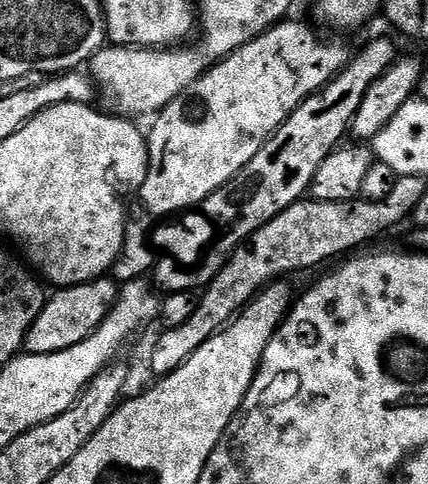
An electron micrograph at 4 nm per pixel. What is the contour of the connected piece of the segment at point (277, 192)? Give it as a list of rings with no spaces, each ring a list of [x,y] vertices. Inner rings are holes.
[[[374,39],[362,52],[355,54],[345,69],[328,85],[324,85],[315,95],[309,95],[305,101],[292,112],[288,121],[268,137],[266,144],[216,193],[207,200],[207,211],[213,215],[218,224],[222,224],[223,238],[215,248],[213,259],[200,273],[176,273],[170,262],[162,263],[162,267],[154,264],[152,279],[163,292],[184,291],[197,292],[214,280],[215,273],[226,264],[236,248],[255,235],[265,223],[272,221],[284,209],[299,202],[309,192],[312,177],[316,169],[324,162],[324,157],[335,154],[338,142],[347,138],[352,117],[356,117],[356,109],[360,109],[360,101],[364,101],[364,93],[368,93],[372,81],[380,77],[399,58],[400,51],[394,48],[390,39]]]

